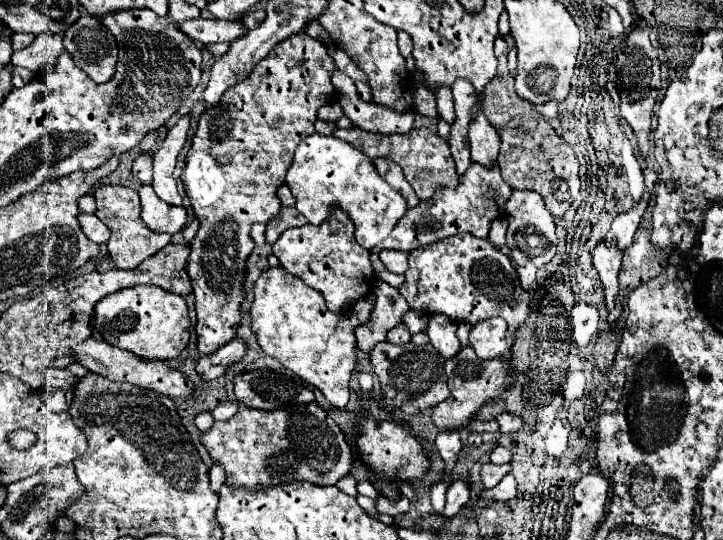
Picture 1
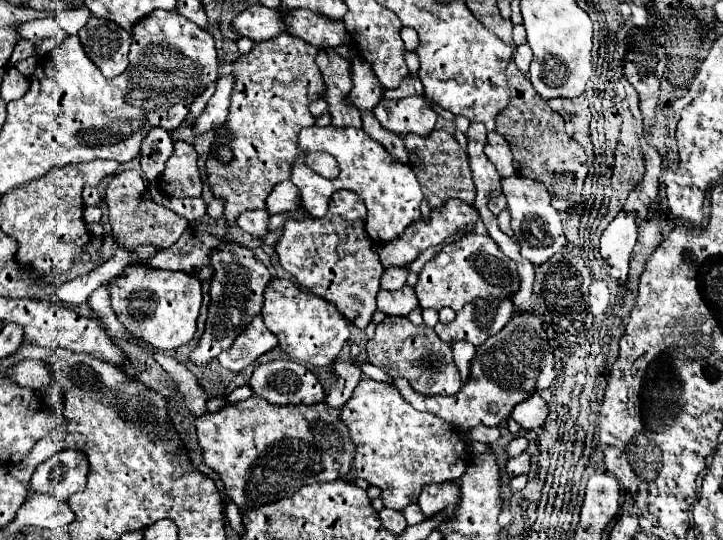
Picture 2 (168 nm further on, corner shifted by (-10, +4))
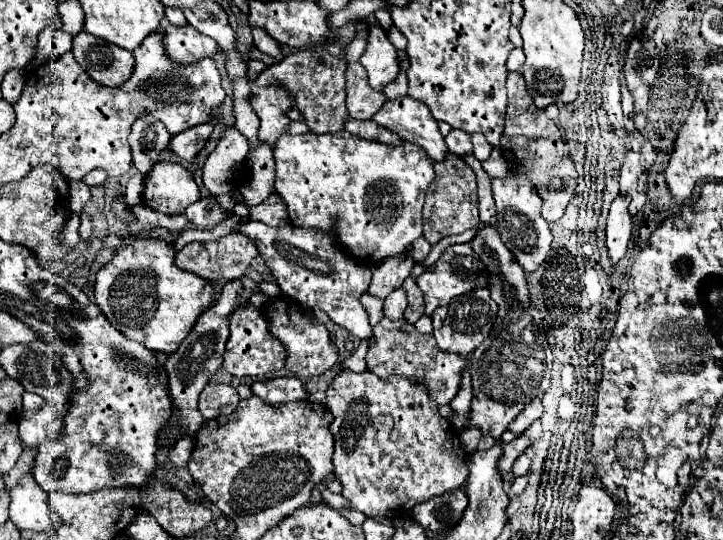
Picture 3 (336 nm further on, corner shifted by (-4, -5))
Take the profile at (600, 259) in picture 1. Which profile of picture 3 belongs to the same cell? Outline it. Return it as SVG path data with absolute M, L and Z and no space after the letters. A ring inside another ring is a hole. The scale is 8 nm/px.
M618 194L618 198L610 204L610 214L606 222L606 246L614 264L626 254L632 236L632 218L628 212L628 204L630 200L622 194Z

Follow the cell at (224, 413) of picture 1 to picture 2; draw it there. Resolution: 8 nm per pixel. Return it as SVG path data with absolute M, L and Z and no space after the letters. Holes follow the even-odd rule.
M244 385L244 387L238 387L234 389L230 395L226 395L226 403L240 403L240 401L246 401L248 397L252 397L252 389L250 385Z

